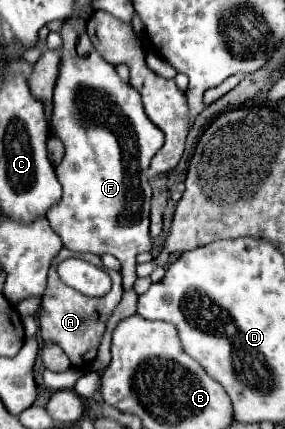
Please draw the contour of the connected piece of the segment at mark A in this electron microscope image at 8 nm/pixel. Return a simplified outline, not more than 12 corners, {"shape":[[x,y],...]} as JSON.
{"shape":[[54,259],[40,309],[40,337],[72,367],[88,367],[122,297],[86,297],[64,285]]}

